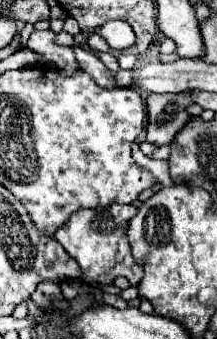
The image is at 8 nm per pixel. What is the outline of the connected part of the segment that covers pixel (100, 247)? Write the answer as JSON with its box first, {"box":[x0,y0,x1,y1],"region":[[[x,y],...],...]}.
{"box":[56,204,142,284],"region":[[[112,204],[100,210],[84,208],[72,214],[64,226],[56,230],[56,240],[64,246],[64,250],[80,264],[82,274],[88,282],[112,284],[116,276],[126,276],[130,284],[138,284],[142,278],[142,266],[132,258],[132,248],[126,236],[124,226],[136,214],[136,206],[132,204]]]}

